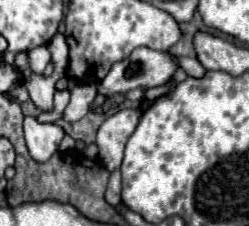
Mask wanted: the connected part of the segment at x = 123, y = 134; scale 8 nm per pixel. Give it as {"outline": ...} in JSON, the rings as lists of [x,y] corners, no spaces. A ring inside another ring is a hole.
{"outline":[[[123,109],[111,115],[97,131],[97,147],[99,147],[99,163],[107,171],[117,171],[123,161],[123,149],[127,137],[134,131],[141,112],[135,109]]]}

